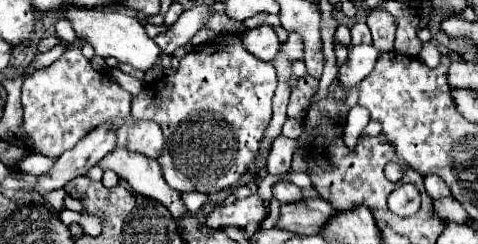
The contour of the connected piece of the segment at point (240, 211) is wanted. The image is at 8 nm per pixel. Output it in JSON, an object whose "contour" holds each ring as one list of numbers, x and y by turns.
{"contour":[[250,184,252,196,244,200,234,200,216,206,206,216,206,226,240,226,246,228,250,222,260,222,266,218,266,206,256,194,256,184]]}

